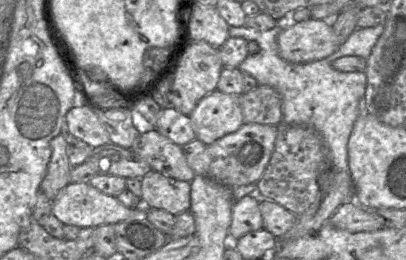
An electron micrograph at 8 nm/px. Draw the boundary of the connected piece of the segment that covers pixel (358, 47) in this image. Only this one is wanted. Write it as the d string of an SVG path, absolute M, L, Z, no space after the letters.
M384 24L356 29L340 45L338 50L325 59L295 64L279 55L277 38L282 28L276 25L266 31L258 31L247 26L229 27L230 37L240 37L247 42L255 41L259 52L248 55L239 65L243 73L250 74L259 83L276 89L282 97L282 122L293 125L309 125L321 135L325 147L325 169L329 166L334 175L348 169L347 146L356 120L364 113L366 79L363 74L338 71L333 67L336 59L358 56L368 59L379 37L384 32Z

